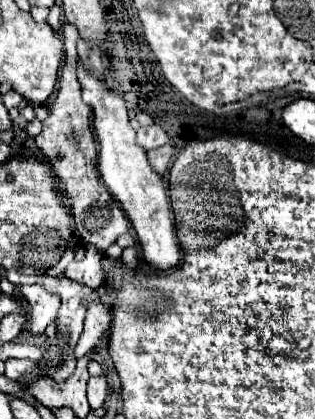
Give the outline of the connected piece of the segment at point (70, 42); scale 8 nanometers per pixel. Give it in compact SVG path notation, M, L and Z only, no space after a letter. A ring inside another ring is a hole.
M63 23L63 43L65 43L65 67L59 77L59 89L51 103L51 115L43 121L43 131L35 137L37 147L43 153L43 159L51 165L53 173L61 179L59 189L69 197L73 207L73 219L81 239L87 245L107 249L119 235L129 231L129 219L123 209L113 201L113 195L105 189L105 183L97 173L97 147L91 133L91 107L81 99L81 85L75 75L77 67L77 29Z

